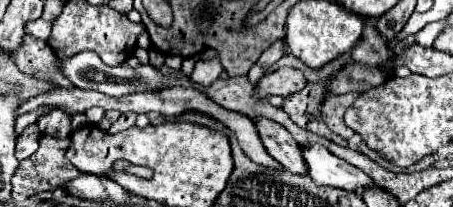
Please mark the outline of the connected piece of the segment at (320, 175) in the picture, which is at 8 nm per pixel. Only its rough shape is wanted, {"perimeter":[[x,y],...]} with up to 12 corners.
{"perimeter":[[313,143],[301,145],[317,185],[373,187],[359,167]]}

